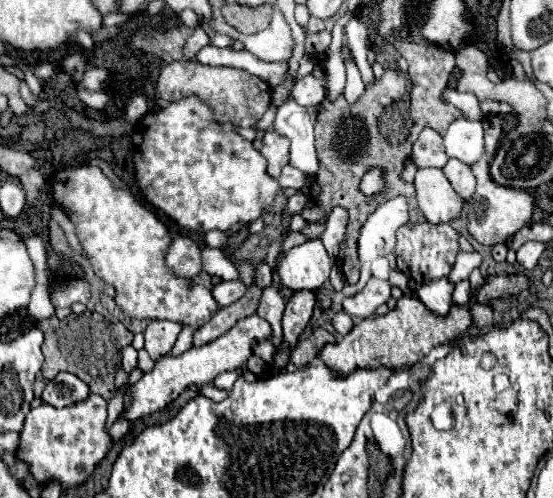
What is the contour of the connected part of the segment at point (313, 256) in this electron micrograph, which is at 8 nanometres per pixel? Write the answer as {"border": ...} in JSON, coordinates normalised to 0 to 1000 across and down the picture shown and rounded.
{"border":[[[555,482],[526,498],[508,522],[501,546],[508,574],[537,582],[573,582],[595,558],[606,526],[591,510],[580,482]]]}

